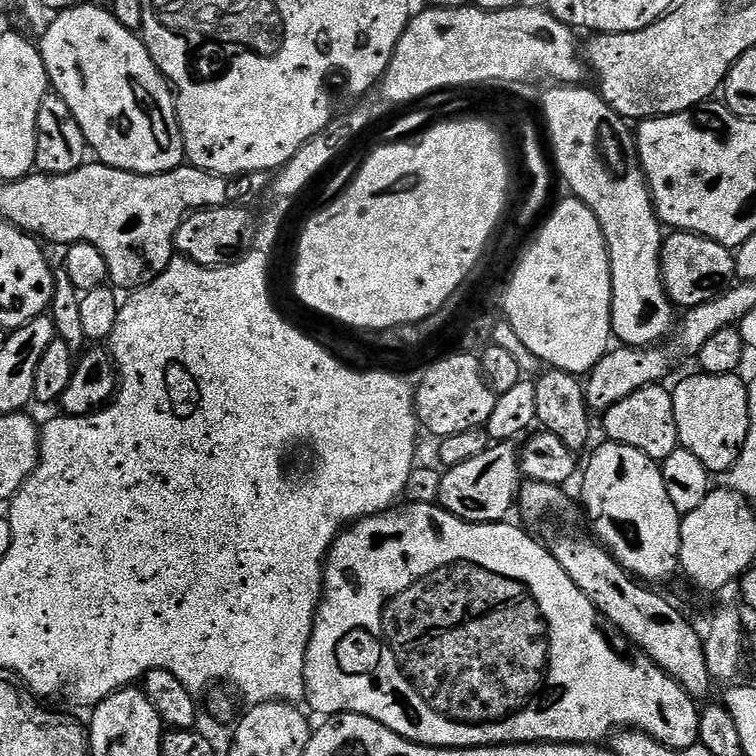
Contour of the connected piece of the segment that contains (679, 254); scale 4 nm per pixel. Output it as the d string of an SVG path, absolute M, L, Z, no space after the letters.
M673 231L665 235L660 251L660 269L668 299L680 310L697 308L724 296L737 283L733 249L693 232Z

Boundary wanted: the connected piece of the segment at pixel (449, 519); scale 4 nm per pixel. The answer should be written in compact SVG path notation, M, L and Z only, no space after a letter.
M412 504L409 512L401 512L399 508L396 506L356 521L336 537L324 562L324 591L316 608L304 671L306 704L321 712L321 717L336 716L340 712L362 714L394 730L394 734L430 748L492 748L495 744L599 745L607 741L614 730L645 732L668 748L690 748L699 741L697 701L645 652L619 652L600 629L602 617L590 597L572 581L566 570L562 570L562 566L558 566L551 551L545 545L543 548L534 537L527 536L523 527L515 528L512 522L471 524L436 504Z

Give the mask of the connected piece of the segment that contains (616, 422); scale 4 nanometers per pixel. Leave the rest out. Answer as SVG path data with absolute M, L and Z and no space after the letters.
M663 383L651 384L642 390L634 390L622 402L610 406L603 413L604 432L609 441L622 446L634 446L634 450L642 450L652 460L662 462L674 450L680 447L678 426L674 422L674 402L672 393Z

